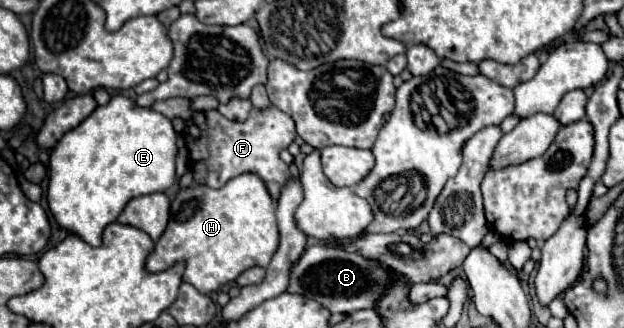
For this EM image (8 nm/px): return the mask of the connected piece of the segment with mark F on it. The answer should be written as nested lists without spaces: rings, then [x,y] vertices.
[[[167,99],[157,101],[153,111],[169,117],[169,119],[183,119],[187,123],[185,129],[185,147],[189,151],[189,163],[193,179],[197,185],[207,185],[213,189],[223,187],[229,179],[243,175],[243,173],[255,173],[263,179],[269,195],[273,201],[279,199],[283,185],[289,183],[289,167],[281,161],[279,153],[287,149],[295,141],[295,123],[289,115],[281,113],[275,105],[269,105],[265,109],[251,109],[247,121],[229,121],[225,119],[217,109],[211,111],[195,111],[191,109],[191,99]]]

